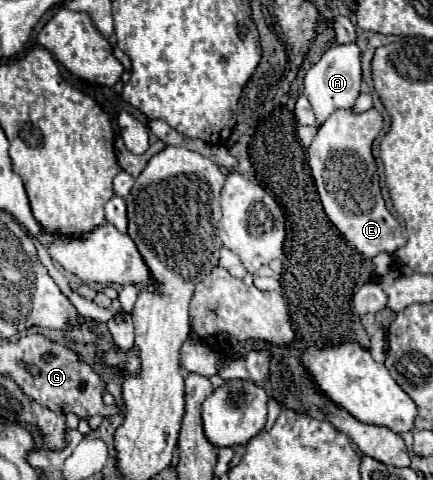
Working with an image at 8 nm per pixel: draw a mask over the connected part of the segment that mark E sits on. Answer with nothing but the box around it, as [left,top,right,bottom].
[307,109,407,259]

